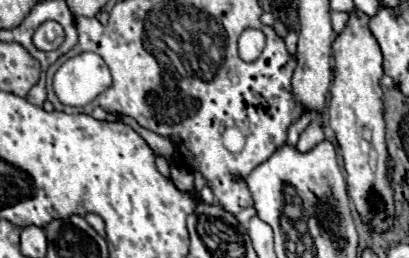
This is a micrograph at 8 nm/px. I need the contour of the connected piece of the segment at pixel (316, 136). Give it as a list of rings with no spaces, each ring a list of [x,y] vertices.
[[[316,114],[314,120],[310,122],[310,126],[300,134],[300,140],[298,140],[298,144],[296,144],[296,150],[298,150],[298,152],[310,152],[314,146],[318,146],[320,142],[326,140],[326,134],[324,134],[326,130],[322,130],[320,126],[316,126],[316,124],[322,124],[322,122],[326,122],[324,116]]]

